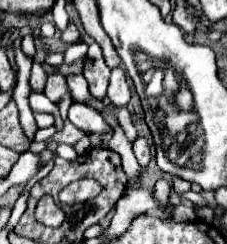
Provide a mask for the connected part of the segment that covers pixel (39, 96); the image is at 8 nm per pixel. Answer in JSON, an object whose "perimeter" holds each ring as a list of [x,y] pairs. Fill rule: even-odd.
{"perimeter":[[[30,90],[30,108],[36,112],[50,112],[54,114],[54,118],[58,112],[58,104],[50,102],[42,92],[34,92],[34,90]]]}

